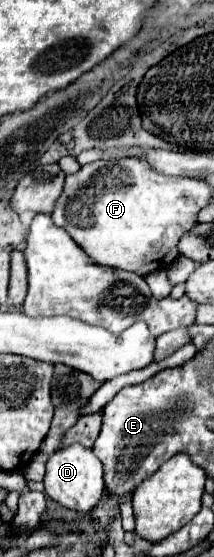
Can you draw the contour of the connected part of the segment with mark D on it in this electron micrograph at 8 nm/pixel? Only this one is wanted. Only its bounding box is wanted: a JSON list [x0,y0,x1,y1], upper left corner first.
[45,443,105,513]

